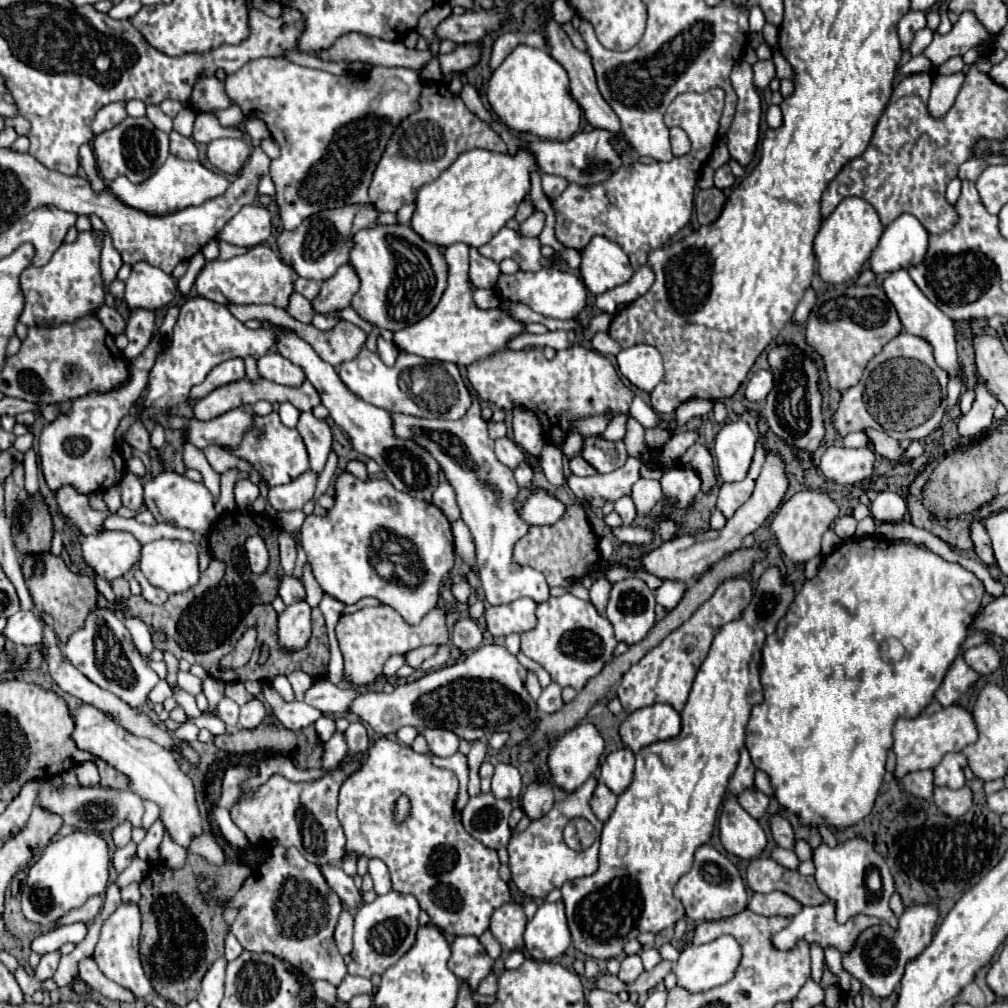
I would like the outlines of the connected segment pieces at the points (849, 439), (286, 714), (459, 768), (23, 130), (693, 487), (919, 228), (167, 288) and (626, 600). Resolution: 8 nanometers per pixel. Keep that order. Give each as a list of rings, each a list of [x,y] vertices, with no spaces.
[[[857,431],[857,433],[849,433],[843,439],[843,445],[845,447],[869,447],[871,445],[871,439],[867,439],[867,433]]]
[[[271,683],[263,685],[263,695],[271,707],[271,713],[291,731],[299,731],[311,723],[315,723],[323,713],[303,701],[285,701]]]
[[[455,753],[453,757],[433,757],[433,763],[437,767],[443,767],[443,769],[449,769],[457,775],[459,779],[459,795],[457,795],[457,801],[455,801],[455,809],[461,811],[469,799],[467,795],[467,781],[469,781],[469,765],[467,765],[467,757],[463,753]]]
[[[21,115],[9,117],[5,123],[9,123],[9,125],[17,131],[17,135],[27,135],[27,131],[29,131],[29,123],[27,123],[27,119],[23,119]]]
[[[677,466],[677,468],[673,468],[671,471],[664,472],[660,479],[660,484],[663,496],[669,500],[673,500],[674,505],[675,499],[677,499],[677,505],[679,505],[679,507],[689,507],[689,505],[693,503],[697,491],[701,489],[701,480],[698,474],[689,468],[682,468],[681,466]]]
[[[909,213],[897,217],[889,227],[885,227],[879,245],[871,253],[871,269],[877,275],[887,275],[923,263],[927,239],[929,235],[919,219]]]
[[[135,263],[125,281],[125,301],[131,309],[159,309],[169,305],[175,293],[175,279],[149,263]]]
[[[623,579],[613,585],[605,615],[615,627],[615,639],[635,645],[655,625],[655,597],[641,579]]]

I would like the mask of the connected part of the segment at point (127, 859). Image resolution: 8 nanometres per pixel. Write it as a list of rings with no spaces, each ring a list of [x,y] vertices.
[[[131,841],[113,853],[113,867],[117,869],[117,873],[121,873],[131,863],[131,859],[135,857],[135,851],[137,851],[137,843]]]

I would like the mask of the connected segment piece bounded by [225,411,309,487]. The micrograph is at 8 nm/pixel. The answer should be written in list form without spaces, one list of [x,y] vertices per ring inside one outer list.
[[[271,411],[269,415],[263,415],[263,417],[253,413],[251,431],[247,431],[247,435],[243,435],[239,445],[225,447],[225,449],[229,453],[233,453],[235,457],[249,461],[253,465],[253,469],[259,471],[271,487],[291,483],[295,477],[299,477],[301,473],[305,473],[309,469],[309,455],[307,455],[307,449],[303,447],[303,439],[301,439],[299,431],[285,427],[281,423],[277,411]]]

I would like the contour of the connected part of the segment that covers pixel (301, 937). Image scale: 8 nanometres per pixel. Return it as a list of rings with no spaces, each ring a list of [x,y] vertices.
[[[275,845],[271,857],[259,871],[247,877],[239,893],[225,907],[239,907],[233,935],[247,951],[269,951],[293,967],[303,969],[313,981],[325,979],[339,985],[347,975],[343,955],[339,955],[333,939],[335,923],[343,911],[341,899],[327,887],[321,869],[309,863],[295,847]]]

